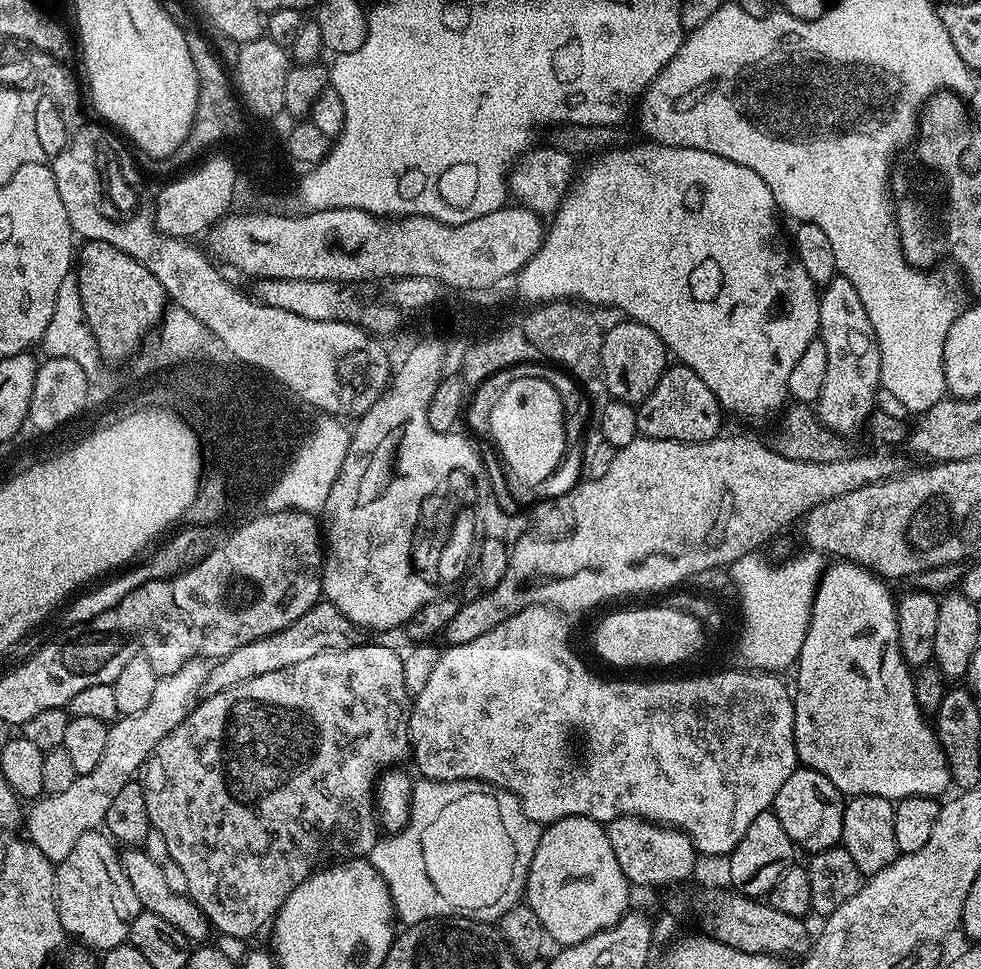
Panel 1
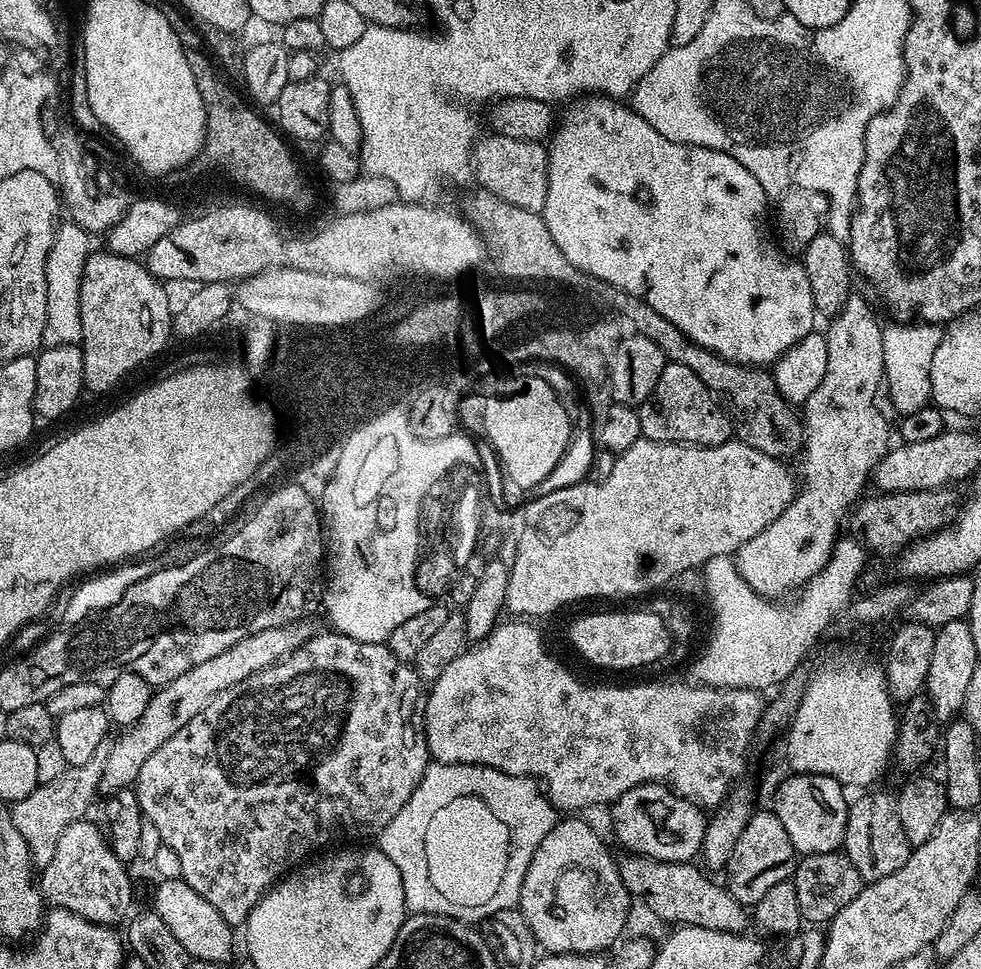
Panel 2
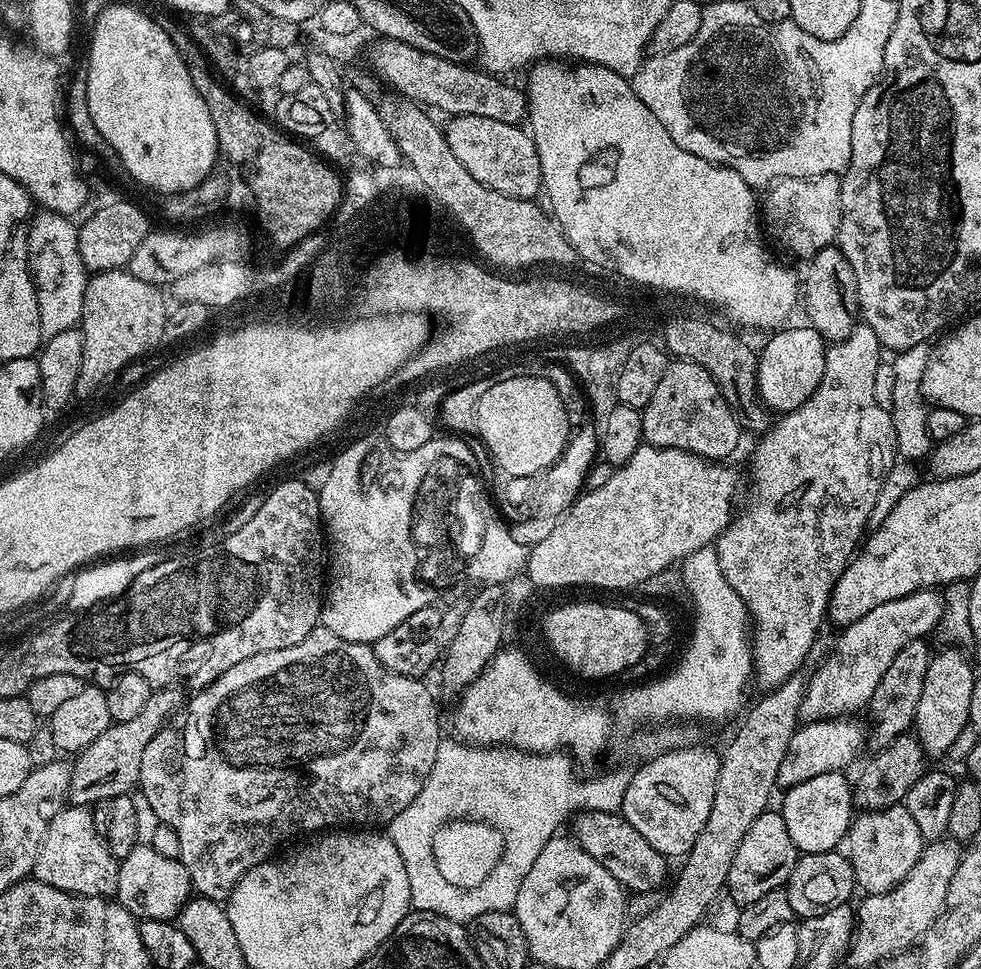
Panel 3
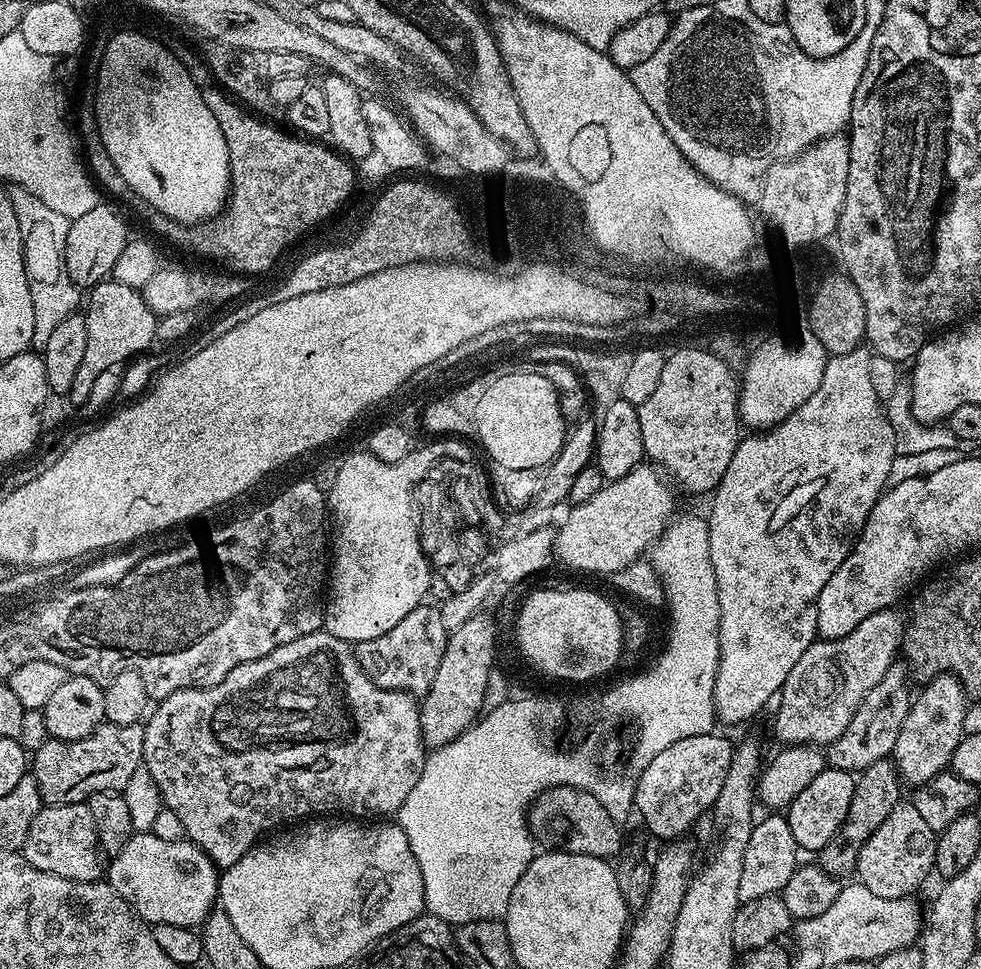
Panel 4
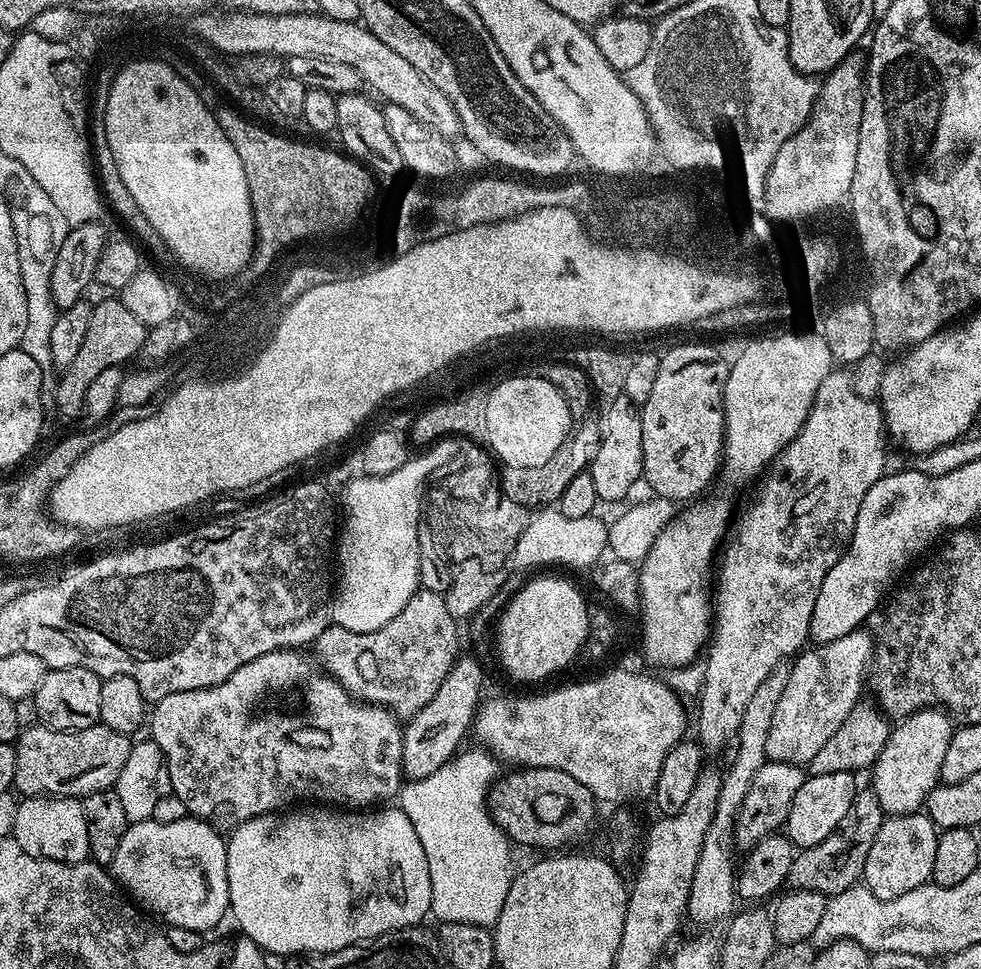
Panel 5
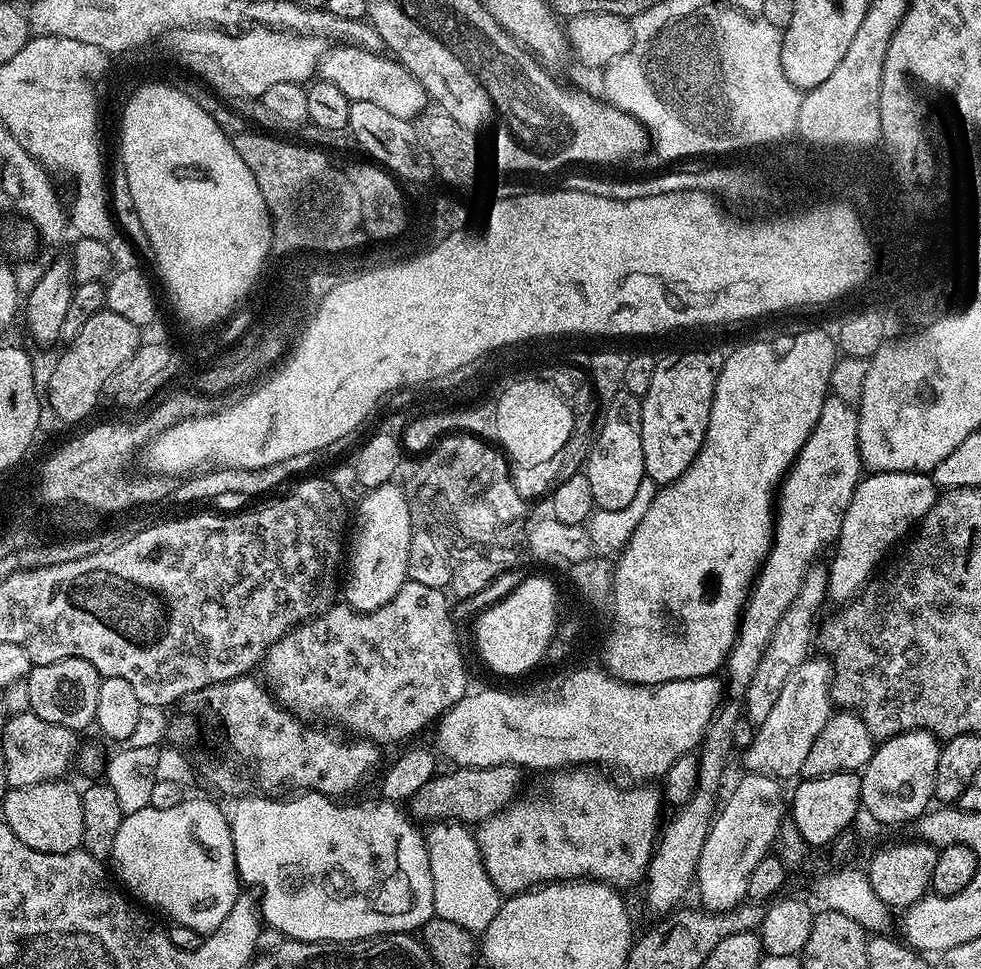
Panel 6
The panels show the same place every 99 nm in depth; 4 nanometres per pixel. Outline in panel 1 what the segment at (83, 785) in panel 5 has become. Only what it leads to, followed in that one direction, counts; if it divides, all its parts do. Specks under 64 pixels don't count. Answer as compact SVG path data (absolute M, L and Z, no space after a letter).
M326 598L321 599L290 626L254 642L246 642L246 646L238 646L229 656L219 657L219 660L209 667L203 695L213 696L250 678L274 674L274 670L286 670L286 666L298 666L298 662L307 662L309 658L314 658L314 654L355 648L361 640L362 629L350 622L350 618L346 618L346 614L338 610L338 606L334 606Z

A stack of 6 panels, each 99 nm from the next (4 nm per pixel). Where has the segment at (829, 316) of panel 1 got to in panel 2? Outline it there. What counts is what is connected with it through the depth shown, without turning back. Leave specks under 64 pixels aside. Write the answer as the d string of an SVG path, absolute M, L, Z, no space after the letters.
M853 294L842 306L837 316L831 317L829 328L826 328L826 374L818 390L802 405L804 422L804 446L798 453L798 487L796 497L758 534L750 538L734 554L736 569L742 578L760 596L784 598L787 592L795 593L830 562L836 541L841 539L840 527L846 524L850 513L857 507L858 501L865 495L864 487L869 487L872 471L880 459L888 453L888 428L890 421L878 414L874 406L874 390L884 383L884 347L882 338L884 328L876 321L872 308L859 294Z

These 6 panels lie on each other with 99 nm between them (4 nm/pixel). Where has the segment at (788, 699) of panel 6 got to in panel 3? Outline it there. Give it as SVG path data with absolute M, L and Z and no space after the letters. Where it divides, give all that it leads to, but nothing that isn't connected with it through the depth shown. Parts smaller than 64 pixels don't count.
M923 588L920 592L906 594L906 598L894 598L894 602L882 602L882 606L874 606L870 614L858 618L858 622L847 625L840 636L840 641L815 666L816 673L807 677L804 697L802 698L800 717L804 722L811 720L838 720L851 717L856 711L867 709L872 701L878 682L882 682L882 674L890 670L890 662L894 662L898 650L906 646L906 642L914 642L927 637L927 632L937 631L944 613L944 597L939 591Z

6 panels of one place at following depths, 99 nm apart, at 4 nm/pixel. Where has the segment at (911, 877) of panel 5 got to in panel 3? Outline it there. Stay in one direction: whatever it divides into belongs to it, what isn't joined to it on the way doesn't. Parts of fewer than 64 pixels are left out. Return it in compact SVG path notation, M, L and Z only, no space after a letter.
M895 804L886 810L878 810L877 812L861 811L853 819L846 837L846 855L854 870L857 889L861 893L870 896L894 890L907 878L910 870L914 870L918 858L922 858L925 847L926 842L922 838L922 830L918 830L918 826L914 822L910 810L906 810L903 804Z

